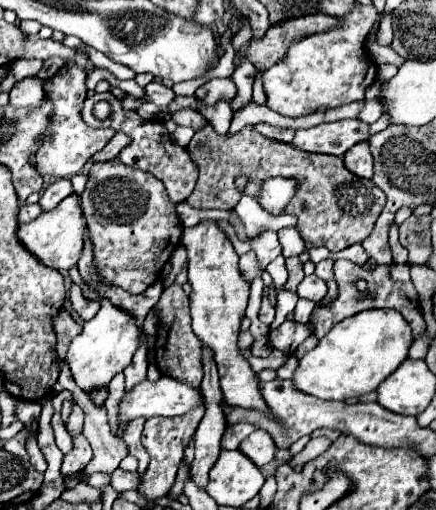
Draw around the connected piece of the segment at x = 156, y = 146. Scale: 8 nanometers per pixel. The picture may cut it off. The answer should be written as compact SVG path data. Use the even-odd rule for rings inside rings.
M106 92L106 94L94 94L92 98L88 98L88 100L84 102L82 118L84 118L84 122L86 122L88 126L94 126L94 128L106 128L106 126L110 126L110 128L114 128L114 130L120 130L120 132L132 136L132 144L126 146L126 148L120 152L118 158L120 158L126 166L130 164L130 166L134 166L134 168L140 168L140 170L150 172L150 174L154 174L156 178L160 178L160 180L164 182L164 186L166 186L168 196L170 196L172 202L176 202L176 204L178 204L178 202L184 202L186 196L194 190L194 184L196 184L196 178L198 178L198 168L192 164L188 152L172 142L172 138L170 138L170 134L168 134L168 130L164 128L162 122L158 122L158 120L144 120L144 118L140 118L136 112L124 110L124 108L122 108L122 102L120 102L116 96L112 96L110 92ZM98 100L108 100L108 102L110 102L110 106L112 106L110 118L98 120L98 118L94 116L94 104L96 104Z

